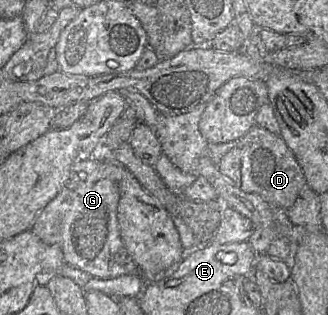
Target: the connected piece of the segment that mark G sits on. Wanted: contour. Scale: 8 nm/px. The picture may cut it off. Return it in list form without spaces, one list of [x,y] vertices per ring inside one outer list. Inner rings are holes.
[[[79,159],[72,165],[68,180],[62,190],[38,214],[32,225],[32,232],[44,243],[59,246],[67,264],[89,273],[92,277],[107,279],[138,274],[139,268],[128,253],[120,234],[118,182],[122,175],[123,166],[114,161]]]

